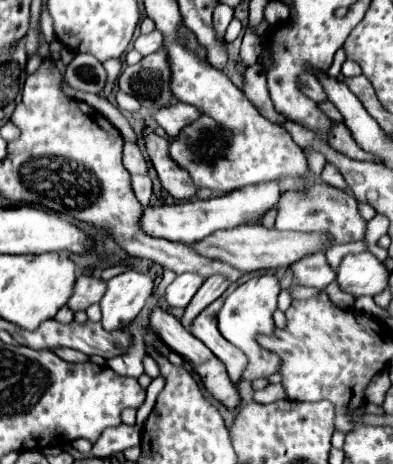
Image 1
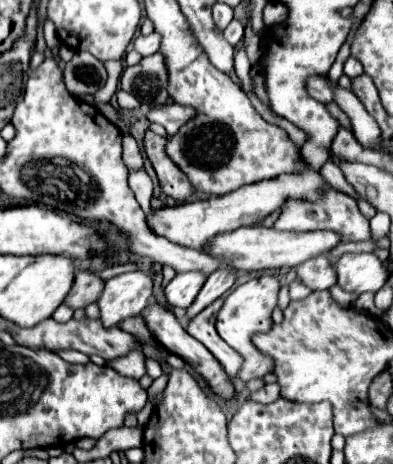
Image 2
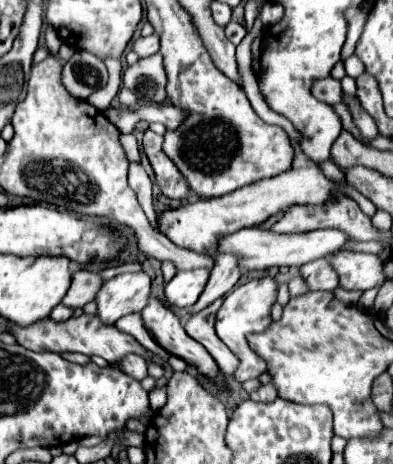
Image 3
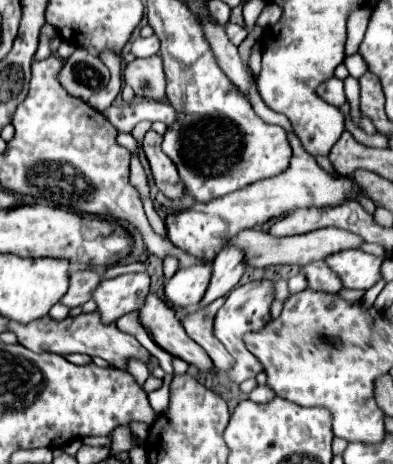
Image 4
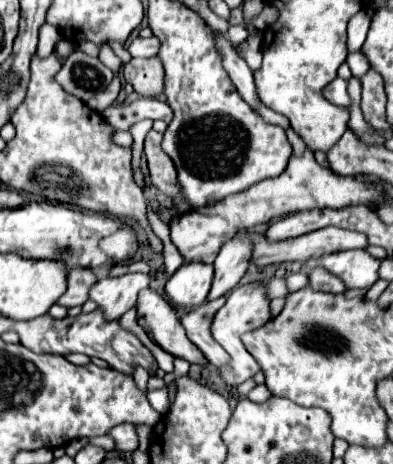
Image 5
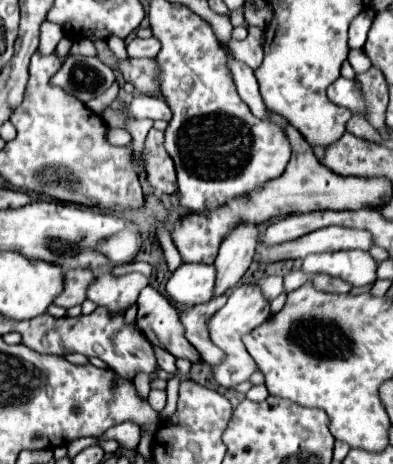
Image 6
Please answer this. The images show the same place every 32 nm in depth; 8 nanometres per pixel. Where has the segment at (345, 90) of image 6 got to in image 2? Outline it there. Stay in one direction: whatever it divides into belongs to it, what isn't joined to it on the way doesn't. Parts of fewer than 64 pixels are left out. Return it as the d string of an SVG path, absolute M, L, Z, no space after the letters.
M308 76L306 80L306 92L318 102L332 102L332 82L328 78L320 76Z

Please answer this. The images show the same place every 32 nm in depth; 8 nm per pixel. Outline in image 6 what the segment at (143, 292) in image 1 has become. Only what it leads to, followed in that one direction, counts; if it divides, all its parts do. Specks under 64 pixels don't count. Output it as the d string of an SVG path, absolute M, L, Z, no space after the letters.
M126 274L126 276L100 276L88 288L88 300L106 308L110 316L126 312L138 298L140 290L148 286L148 278L142 274Z

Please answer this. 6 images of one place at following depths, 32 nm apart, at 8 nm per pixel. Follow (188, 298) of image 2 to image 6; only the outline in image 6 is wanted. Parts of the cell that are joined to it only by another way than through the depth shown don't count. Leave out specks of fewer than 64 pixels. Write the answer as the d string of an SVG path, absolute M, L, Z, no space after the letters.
M182 264L168 280L166 294L172 302L182 306L204 304L212 298L216 280L214 266L208 264Z

